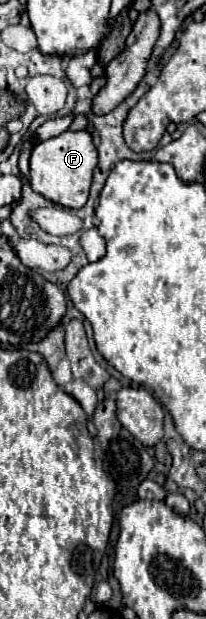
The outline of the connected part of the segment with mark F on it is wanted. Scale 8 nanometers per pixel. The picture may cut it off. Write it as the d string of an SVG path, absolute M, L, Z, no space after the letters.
M64 131L52 139L40 141L30 157L30 185L44 199L68 207L80 209L88 201L92 173L98 163L98 151L88 131Z

